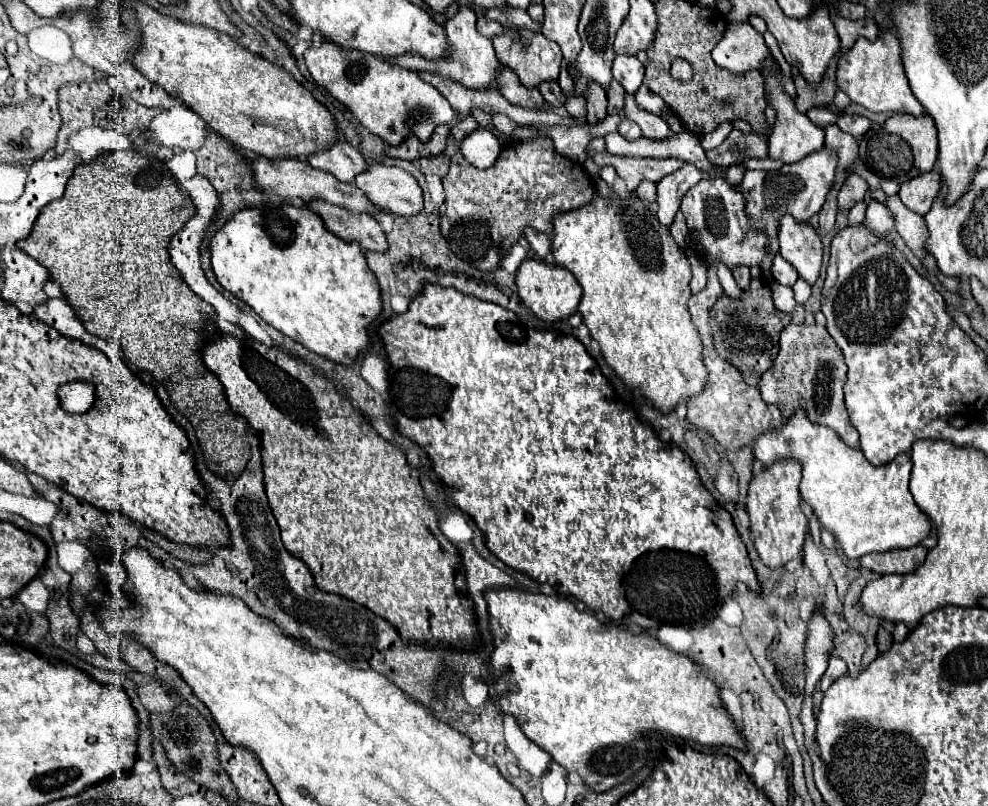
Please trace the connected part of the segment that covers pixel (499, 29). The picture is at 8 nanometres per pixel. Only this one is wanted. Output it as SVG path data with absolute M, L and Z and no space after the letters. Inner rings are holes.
M479 16L477 18L477 30L479 30L479 34L483 34L485 38L493 38L495 34L503 34L503 26L499 24L499 22L495 22L495 20L489 20L487 16Z

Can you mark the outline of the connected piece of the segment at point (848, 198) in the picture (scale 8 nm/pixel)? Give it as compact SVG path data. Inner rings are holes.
M849 174L849 178L845 180L845 184L839 192L839 208L849 210L855 202L863 200L867 190L869 190L869 184L859 174Z

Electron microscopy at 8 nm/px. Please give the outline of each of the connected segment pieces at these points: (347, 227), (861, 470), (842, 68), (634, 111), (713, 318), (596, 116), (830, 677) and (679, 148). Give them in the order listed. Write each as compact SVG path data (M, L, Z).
M309 202L309 208L313 212L317 212L325 226L339 236L341 240L347 242L359 242L365 250L371 252L387 252L389 244L385 238L385 232L381 230L379 222L369 216L369 214L353 214L353 212L345 212L339 206L331 206L327 202Z
M797 410L791 418L787 418L781 426L765 432L753 444L753 456L763 464L769 466L779 458L795 458L803 464L803 478L801 478L801 496L819 516L823 528L833 532L833 536L841 542L841 548L849 558L861 558L869 552L887 552L893 548L911 548L921 544L929 532L931 522L929 516L919 510L911 492L909 492L909 474L911 474L911 460L907 454L899 454L895 460L883 466L873 466L867 462L861 448L847 446L839 434L827 426L815 424L807 418L805 410Z
M881 32L877 42L859 38L855 46L845 52L837 68L837 88L843 90L853 104L859 104L871 112L907 112L913 116L923 114L923 106L913 96L905 70L901 66L899 38L891 32Z
M633 94L625 96L623 112L625 112L627 118L631 118L633 122L639 124L639 128L643 130L643 136L647 136L651 140L665 140L665 138L669 138L671 130L665 124L665 120L661 120L661 116L657 116L657 114L651 114L651 112L639 108Z
M751 278L751 284L739 298L731 298L721 294L709 312L709 326L713 332L713 346L719 358L731 362L749 386L757 386L761 374L771 368L773 360L779 352L779 332L791 322L787 312L775 308L771 300L769 286L759 280Z
M587 82L583 98L587 100L587 120L591 124L595 124L607 116L607 96L605 96L605 88L601 84Z
M833 656L833 658L829 658L829 668L827 668L827 672L823 674L823 678L821 678L821 682L819 682L819 686L821 686L821 690L825 692L839 676L843 676L847 672L847 664L841 660L841 658L837 658L837 656Z
M687 130L685 132L681 132L681 134L677 134L677 136L673 136L673 138L669 138L667 142L665 142L665 152L667 154L661 154L663 158L681 158L681 160L687 160L687 162L693 162L699 170L703 170L703 172L713 172L713 170L717 170L709 160L707 160L707 156L705 156L705 152L703 152L703 148L699 146L699 142L697 142L697 138L693 136L693 134L689 134Z

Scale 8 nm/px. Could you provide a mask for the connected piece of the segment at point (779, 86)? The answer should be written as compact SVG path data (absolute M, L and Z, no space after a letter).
M767 58L761 64L761 72L763 72L763 88L765 88L765 98L771 104L771 108L775 110L775 124L773 124L773 132L769 136L769 158L777 158L783 160L785 164L795 164L799 160L803 160L807 154L813 154L817 150L823 148L823 130L819 126L815 126L807 114L801 114L795 106L795 100L783 90L783 82L781 82L781 68L777 64L775 58Z

